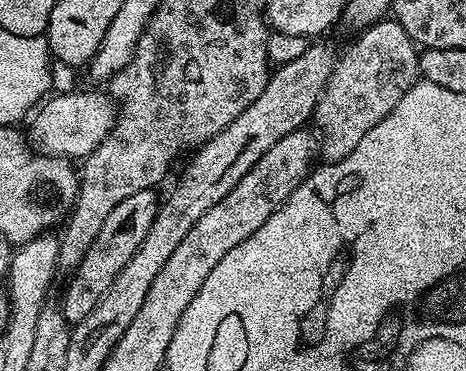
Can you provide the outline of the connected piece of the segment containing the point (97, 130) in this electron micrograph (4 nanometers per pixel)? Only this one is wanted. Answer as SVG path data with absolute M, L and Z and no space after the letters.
M84 90L81 94L55 94L53 93L35 111L36 119L35 114L31 119L31 122L33 121L32 134L30 133L31 145L45 156L88 157L95 152L98 144L102 144L102 140L106 140L106 136L115 126L117 103L107 93L95 94L92 90Z

